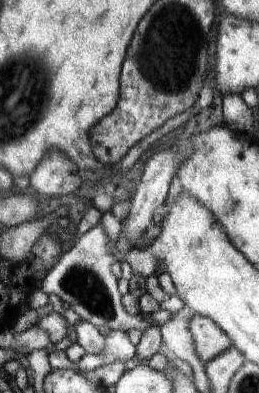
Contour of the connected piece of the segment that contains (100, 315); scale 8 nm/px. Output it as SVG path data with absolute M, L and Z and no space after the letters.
M101 222L89 229L85 234L76 237L75 245L65 252L42 279L42 285L39 291L48 295L57 295L66 307L69 307L81 317L83 321L91 323L95 327L109 327L113 331L131 331L131 329L139 329L145 331L151 325L157 325L154 322L147 322L142 319L142 315L129 315L122 305L121 293L117 288L118 279L112 272L112 265L116 263L117 257L113 253L114 241L109 239Z

